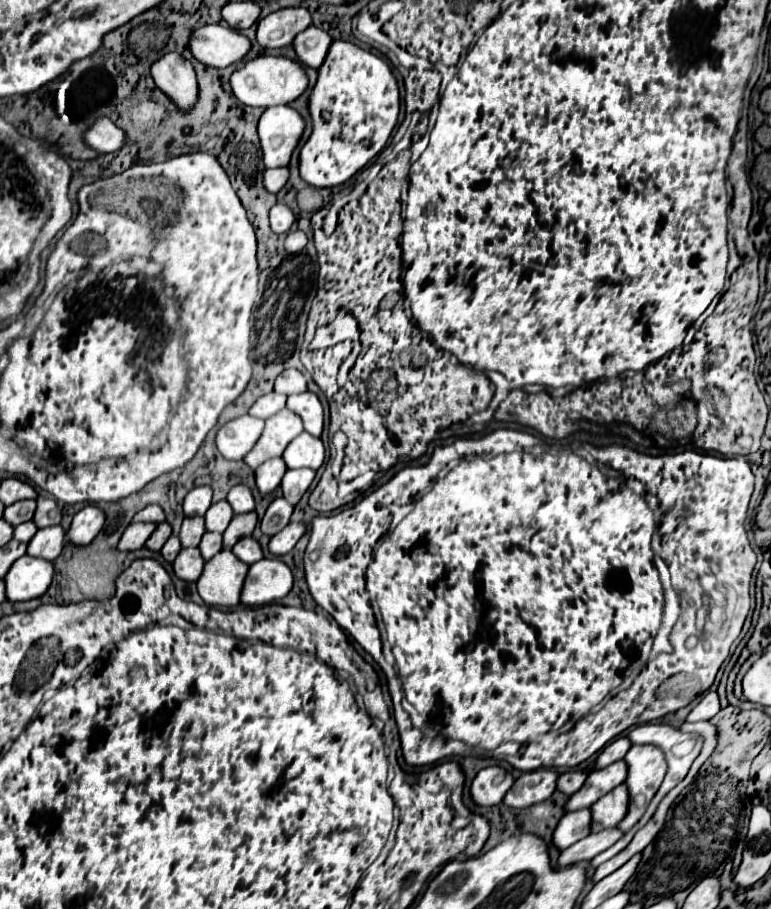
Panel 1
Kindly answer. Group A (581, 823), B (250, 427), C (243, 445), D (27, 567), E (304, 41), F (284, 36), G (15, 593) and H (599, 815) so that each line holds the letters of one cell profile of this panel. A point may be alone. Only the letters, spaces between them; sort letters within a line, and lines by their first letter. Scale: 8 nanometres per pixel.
A
B C
D G
E
F
H

